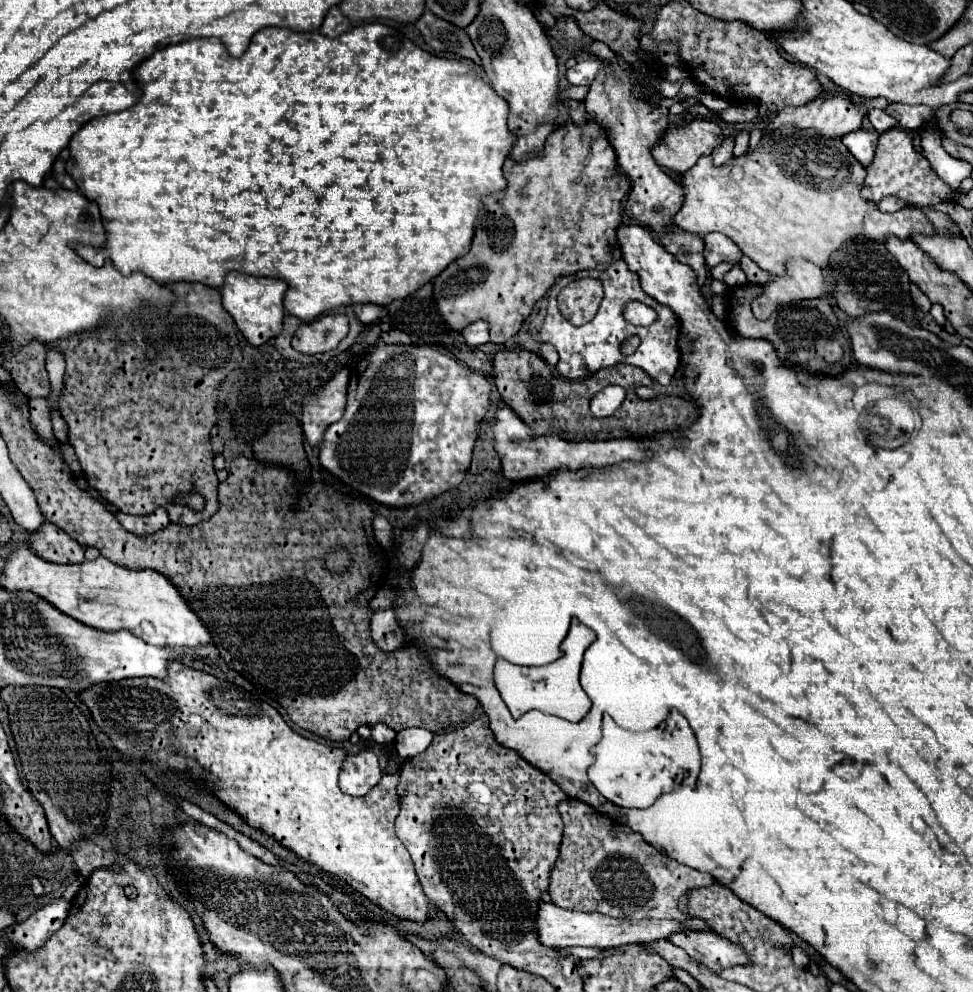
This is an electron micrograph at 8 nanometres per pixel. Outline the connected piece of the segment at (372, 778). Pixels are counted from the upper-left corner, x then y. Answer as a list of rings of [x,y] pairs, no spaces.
[[[372,750],[350,754],[340,772],[340,788],[352,796],[364,796],[376,782],[380,782],[382,770],[378,756]]]

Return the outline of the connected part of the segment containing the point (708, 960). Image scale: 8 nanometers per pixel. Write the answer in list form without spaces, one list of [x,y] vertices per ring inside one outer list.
[[[690,930],[688,934],[674,934],[670,942],[686,950],[696,962],[704,964],[712,972],[722,972],[724,968],[732,968],[738,964],[750,964],[750,956],[744,948],[730,940],[724,940],[716,932]]]

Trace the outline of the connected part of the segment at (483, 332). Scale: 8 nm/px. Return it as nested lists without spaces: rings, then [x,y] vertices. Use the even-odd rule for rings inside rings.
[[[472,322],[462,330],[462,336],[470,348],[480,348],[488,342],[488,324],[486,322]]]

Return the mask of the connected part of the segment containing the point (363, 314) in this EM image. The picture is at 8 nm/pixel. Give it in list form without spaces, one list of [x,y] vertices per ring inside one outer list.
[[[362,304],[362,306],[356,306],[356,316],[358,320],[364,324],[364,326],[370,326],[374,322],[378,322],[380,318],[386,316],[386,308],[382,306],[376,306],[376,304]]]

